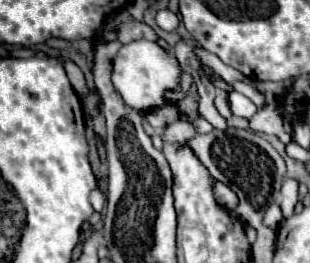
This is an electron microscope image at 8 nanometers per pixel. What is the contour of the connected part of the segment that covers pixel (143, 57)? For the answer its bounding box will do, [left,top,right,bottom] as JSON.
[111,41,181,113]

